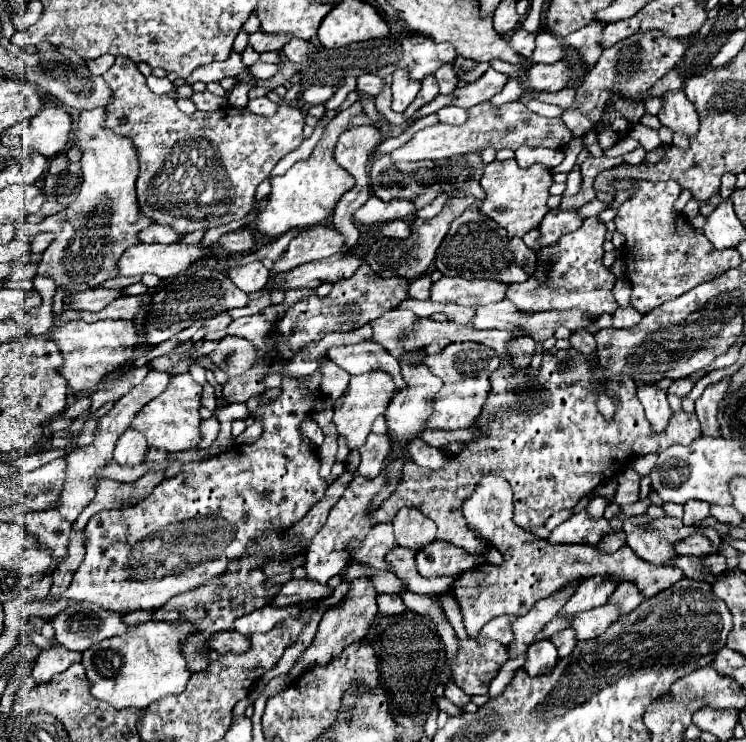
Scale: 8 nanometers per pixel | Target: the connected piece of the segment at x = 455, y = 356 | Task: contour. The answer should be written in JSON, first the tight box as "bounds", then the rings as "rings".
{"bounds":[423,342,501,430],"rings":[[[453,342],[441,350],[441,354],[425,356],[423,364],[439,378],[445,378],[443,388],[433,398],[433,412],[425,420],[425,428],[429,430],[457,430],[471,428],[481,412],[481,406],[491,390],[489,376],[501,364],[495,352],[479,342]]]}

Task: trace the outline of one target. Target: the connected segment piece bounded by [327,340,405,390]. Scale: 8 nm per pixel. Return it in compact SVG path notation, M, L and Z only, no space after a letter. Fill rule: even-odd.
M363 340L357 344L331 348L327 356L339 368L347 370L351 376L365 374L367 370L385 370L385 372L393 374L393 382L397 384L397 390L401 390L401 386L405 386L399 362L381 344L377 344L373 340Z

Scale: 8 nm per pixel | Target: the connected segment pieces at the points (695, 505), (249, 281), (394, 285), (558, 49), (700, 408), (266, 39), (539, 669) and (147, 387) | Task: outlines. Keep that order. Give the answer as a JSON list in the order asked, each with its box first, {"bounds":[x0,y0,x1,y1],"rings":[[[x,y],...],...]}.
[{"bounds":[683,502,709,526],"rings":[[[687,502],[685,504],[685,514],[683,514],[683,524],[685,526],[693,526],[695,522],[701,522],[709,516],[709,504],[705,502]]]},{"bounds":[229,262,269,292],"rings":[[[251,262],[243,266],[235,266],[229,270],[229,278],[247,292],[257,292],[267,284],[269,270],[261,262]]]},{"bounds":[277,264,409,352],"rings":[[[363,264],[351,278],[337,280],[329,296],[321,298],[319,294],[313,292],[311,296],[295,302],[279,320],[277,332],[287,336],[289,348],[297,352],[303,344],[321,340],[327,332],[353,330],[379,318],[383,312],[395,308],[401,300],[407,298],[407,286],[409,282],[405,282],[405,278],[381,278],[379,274],[373,274],[369,266]]]},{"bounds":[531,30,563,64],"rings":[[[547,30],[539,32],[535,38],[535,50],[533,50],[531,62],[553,64],[553,62],[559,62],[561,56],[563,56],[563,46],[559,44],[559,40]]]},{"bounds":[695,380,729,436],"rings":[[[721,380],[721,382],[705,388],[701,398],[695,402],[695,412],[697,412],[699,422],[701,422],[701,434],[721,436],[721,426],[717,422],[717,412],[719,412],[719,402],[721,402],[723,394],[727,392],[727,388],[729,388],[729,382]]]},{"bounds":[249,32,291,54],"rings":[[[255,32],[255,34],[249,36],[249,46],[259,54],[263,54],[263,52],[279,52],[281,46],[285,42],[289,42],[289,38],[291,36],[269,36],[269,34]]]},{"bounds":[523,640,559,676],"rings":[[[541,640],[541,642],[533,642],[527,650],[527,660],[523,664],[523,670],[529,676],[539,676],[539,674],[547,674],[555,662],[559,660],[557,656],[557,648],[551,644],[551,640]]]},{"bounds":[55,370,171,522],"rings":[[[149,370],[149,374],[143,378],[143,382],[139,386],[135,386],[129,394],[121,396],[117,400],[117,404],[105,414],[99,418],[99,426],[93,434],[93,444],[89,446],[79,446],[75,448],[73,452],[67,454],[67,476],[65,476],[65,482],[63,482],[63,490],[59,494],[59,500],[57,500],[57,506],[55,510],[69,522],[75,522],[77,516],[81,514],[81,510],[95,498],[95,488],[99,484],[99,478],[97,478],[97,472],[101,468],[107,466],[107,462],[113,460],[113,450],[115,450],[115,442],[119,440],[119,436],[129,428],[129,422],[133,420],[133,414],[137,414],[137,410],[141,410],[141,406],[145,406],[145,402],[153,400],[157,394],[161,394],[165,390],[165,386],[169,384],[171,376],[169,374],[163,374],[159,370]]]}]

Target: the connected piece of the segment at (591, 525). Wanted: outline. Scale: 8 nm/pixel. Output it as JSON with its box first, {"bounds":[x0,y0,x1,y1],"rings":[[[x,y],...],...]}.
{"bounds":[547,512,609,544],"rings":[[[585,512],[573,514],[569,520],[561,522],[549,536],[547,542],[553,544],[591,544],[601,542],[603,536],[609,534],[609,522],[605,518],[591,520]]]}

